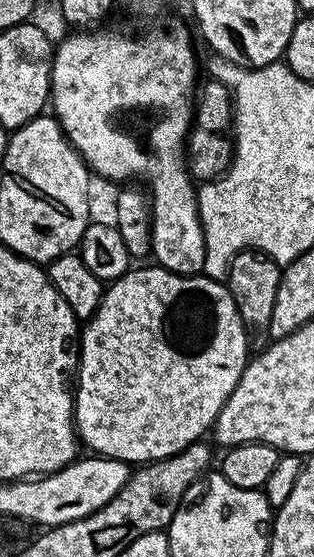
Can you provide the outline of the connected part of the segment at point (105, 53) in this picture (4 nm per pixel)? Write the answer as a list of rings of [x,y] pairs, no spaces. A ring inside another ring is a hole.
[[[182,25],[172,27],[169,30],[166,30],[162,27],[154,27],[152,29],[146,30],[144,33],[140,35],[128,35],[120,31],[100,31],[100,30],[104,30],[104,29],[95,30],[95,31],[98,31],[96,33],[94,33],[95,31],[78,31],[75,33],[69,34],[65,38],[65,40],[57,44],[57,47],[53,52],[53,59],[52,59],[52,65],[51,65],[51,85],[49,87],[50,105],[51,107],[52,106],[54,107],[54,109],[52,109],[54,117],[59,121],[60,127],[63,129],[64,134],[68,137],[68,142],[71,143],[72,147],[75,148],[77,152],[79,152],[81,159],[84,160],[85,164],[88,166],[89,170],[93,174],[98,173],[100,176],[106,179],[112,179],[114,181],[118,181],[117,183],[122,183],[125,181],[143,181],[147,185],[149,196],[150,196],[150,202],[152,204],[152,250],[151,252],[152,252],[153,258],[155,259],[156,257],[155,262],[159,266],[166,268],[168,271],[178,272],[180,275],[199,274],[203,270],[204,263],[205,263],[205,233],[201,227],[201,219],[200,219],[200,214],[198,213],[198,207],[197,207],[196,192],[198,189],[191,176],[191,172],[188,169],[188,156],[186,154],[186,140],[188,137],[189,130],[192,126],[192,120],[194,120],[195,118],[195,100],[198,93],[198,79],[196,83],[196,77],[198,75],[198,67],[196,65],[196,53],[192,45],[192,39],[190,37],[190,33]]]

